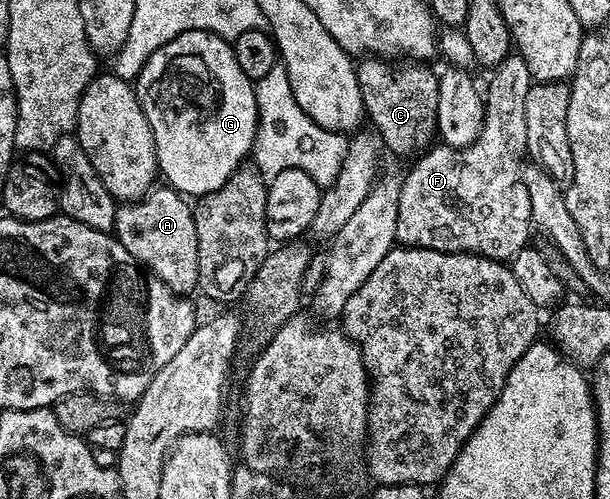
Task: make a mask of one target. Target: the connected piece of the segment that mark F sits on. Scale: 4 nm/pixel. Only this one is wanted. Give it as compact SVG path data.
M509 53L503 60L500 61L498 67L494 68L490 72L491 80L487 83L487 91L485 87L485 102L483 105L483 128L481 129L481 133L477 137L477 141L473 141L473 145L469 145L468 147L449 147L446 145L438 145L439 147L432 146L430 149L424 150L422 154L418 156L419 159L415 164L412 165L408 171L405 171L403 175L403 185L401 187L401 197L397 203L397 233L395 234L396 240L404 247L420 247L421 249L433 249L434 251L464 251L465 253L469 253L470 255L484 255L486 259L497 259L500 261L509 261L513 256L519 252L519 250L525 246L528 246L529 240L527 239L531 235L531 231L533 232L533 224L531 220L531 211L530 211L530 201L529 201L529 193L525 189L525 185L523 184L523 167L521 164L524 162L522 159L525 159L527 155L527 134L525 133L525 97L529 97L529 89L532 85L532 77L531 70L529 69L529 65L525 65L525 61L518 55L518 53Z

